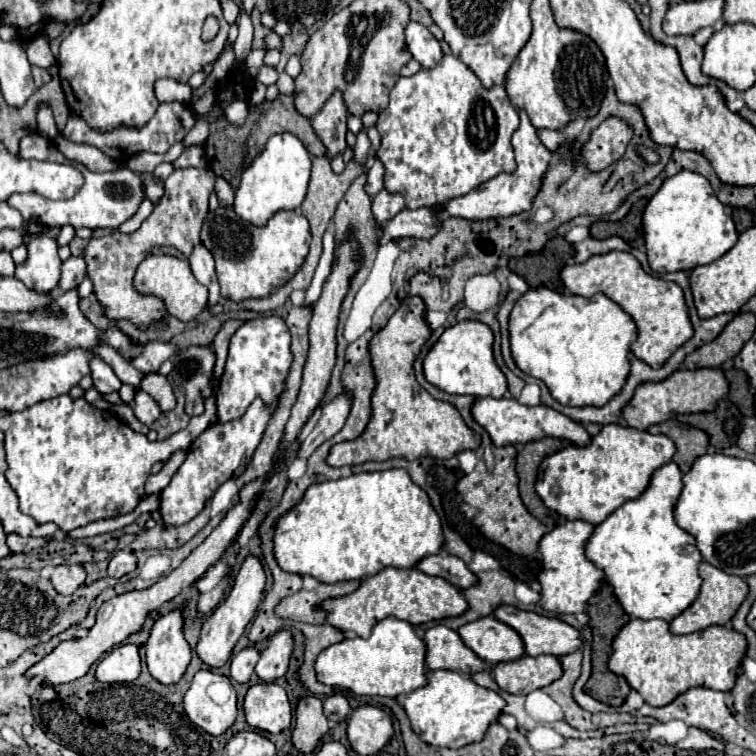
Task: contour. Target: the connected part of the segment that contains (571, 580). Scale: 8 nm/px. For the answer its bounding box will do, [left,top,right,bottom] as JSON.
[538,521,604,613]

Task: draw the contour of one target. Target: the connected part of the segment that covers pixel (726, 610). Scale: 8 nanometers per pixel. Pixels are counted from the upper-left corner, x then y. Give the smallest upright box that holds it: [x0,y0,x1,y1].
[670,563,748,635]

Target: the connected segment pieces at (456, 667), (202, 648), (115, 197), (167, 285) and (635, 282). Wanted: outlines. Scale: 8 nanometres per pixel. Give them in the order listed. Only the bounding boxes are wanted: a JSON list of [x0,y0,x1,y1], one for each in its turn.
[[424,625,492,675],[196,555,266,667],[8,163,144,229],[134,255,208,323],[560,251,694,369]]

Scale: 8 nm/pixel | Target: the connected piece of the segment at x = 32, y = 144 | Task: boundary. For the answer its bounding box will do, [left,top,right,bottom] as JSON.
[19,133,66,163]

